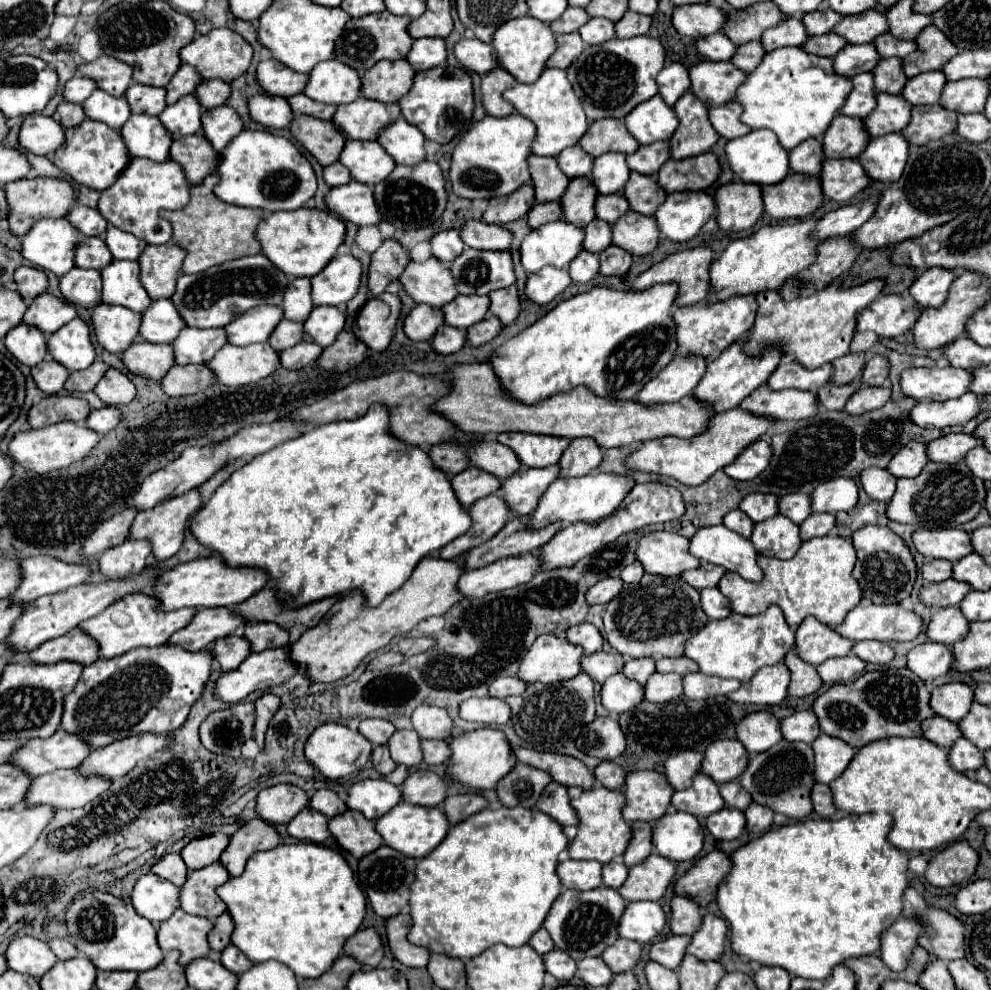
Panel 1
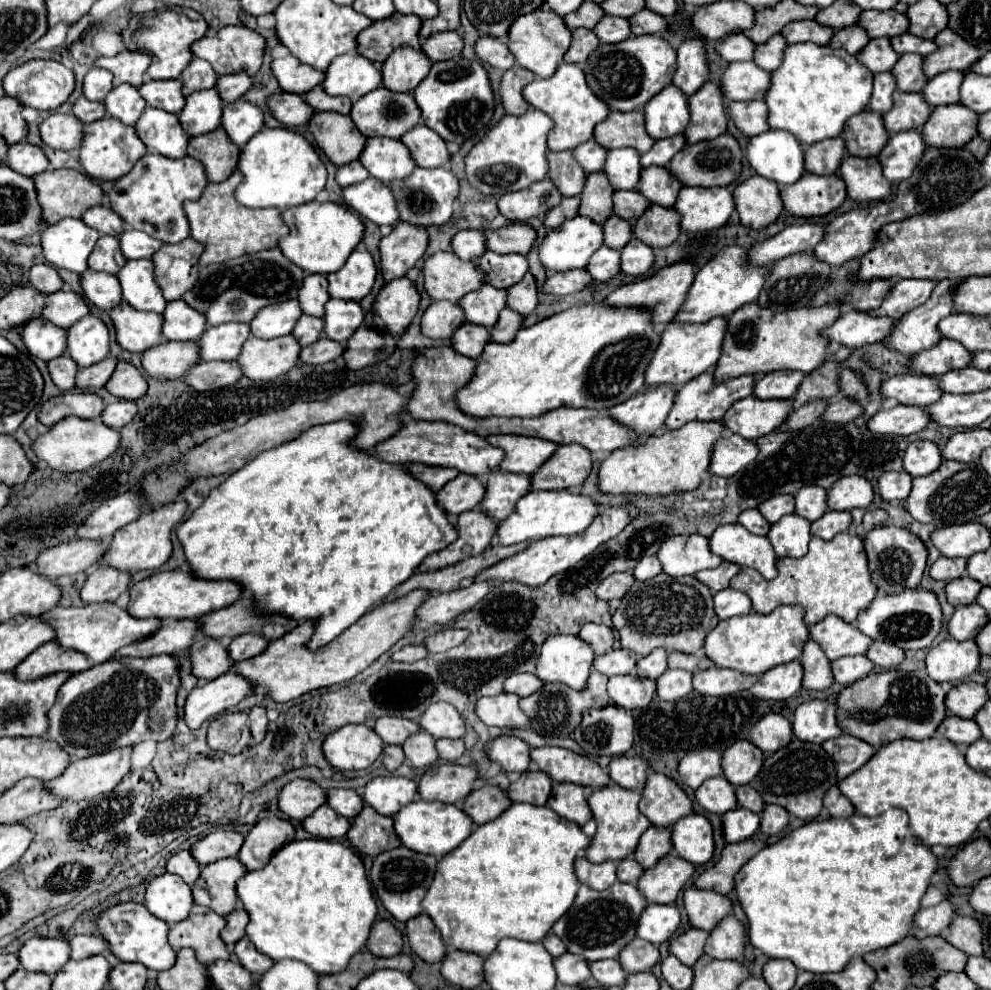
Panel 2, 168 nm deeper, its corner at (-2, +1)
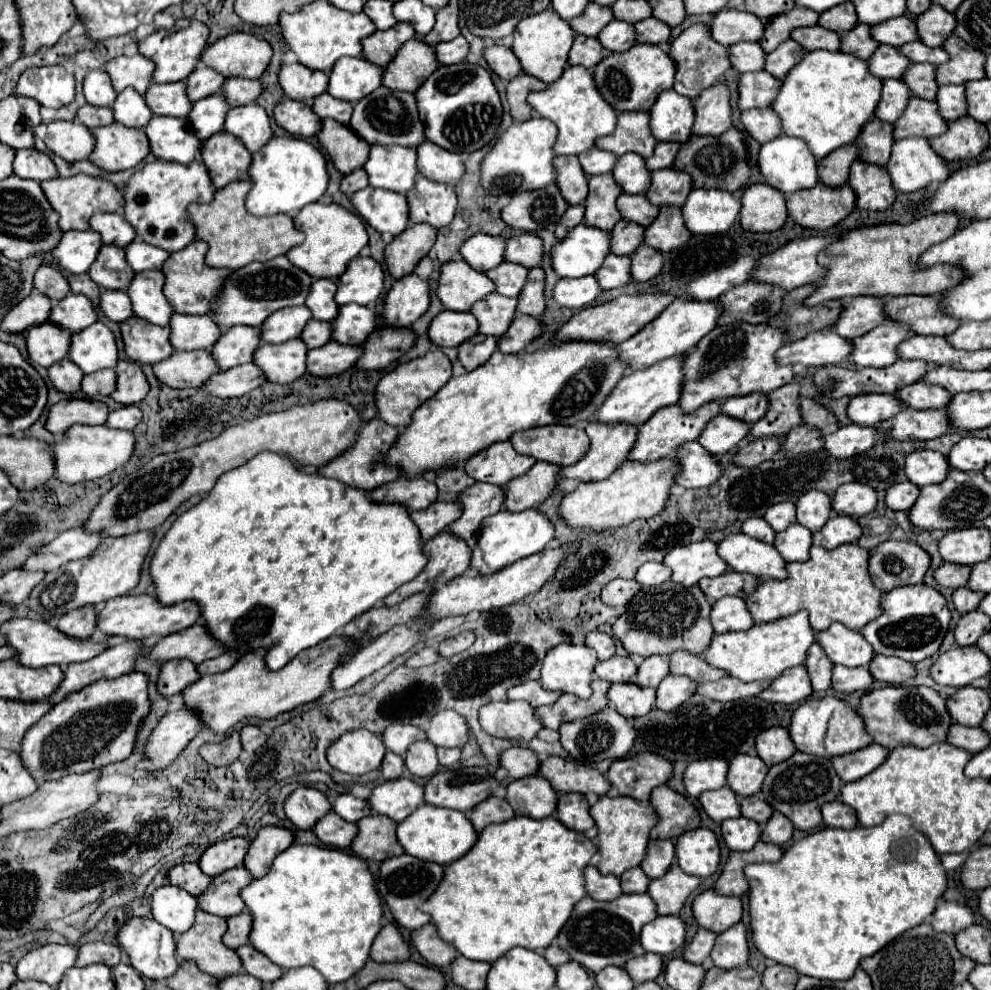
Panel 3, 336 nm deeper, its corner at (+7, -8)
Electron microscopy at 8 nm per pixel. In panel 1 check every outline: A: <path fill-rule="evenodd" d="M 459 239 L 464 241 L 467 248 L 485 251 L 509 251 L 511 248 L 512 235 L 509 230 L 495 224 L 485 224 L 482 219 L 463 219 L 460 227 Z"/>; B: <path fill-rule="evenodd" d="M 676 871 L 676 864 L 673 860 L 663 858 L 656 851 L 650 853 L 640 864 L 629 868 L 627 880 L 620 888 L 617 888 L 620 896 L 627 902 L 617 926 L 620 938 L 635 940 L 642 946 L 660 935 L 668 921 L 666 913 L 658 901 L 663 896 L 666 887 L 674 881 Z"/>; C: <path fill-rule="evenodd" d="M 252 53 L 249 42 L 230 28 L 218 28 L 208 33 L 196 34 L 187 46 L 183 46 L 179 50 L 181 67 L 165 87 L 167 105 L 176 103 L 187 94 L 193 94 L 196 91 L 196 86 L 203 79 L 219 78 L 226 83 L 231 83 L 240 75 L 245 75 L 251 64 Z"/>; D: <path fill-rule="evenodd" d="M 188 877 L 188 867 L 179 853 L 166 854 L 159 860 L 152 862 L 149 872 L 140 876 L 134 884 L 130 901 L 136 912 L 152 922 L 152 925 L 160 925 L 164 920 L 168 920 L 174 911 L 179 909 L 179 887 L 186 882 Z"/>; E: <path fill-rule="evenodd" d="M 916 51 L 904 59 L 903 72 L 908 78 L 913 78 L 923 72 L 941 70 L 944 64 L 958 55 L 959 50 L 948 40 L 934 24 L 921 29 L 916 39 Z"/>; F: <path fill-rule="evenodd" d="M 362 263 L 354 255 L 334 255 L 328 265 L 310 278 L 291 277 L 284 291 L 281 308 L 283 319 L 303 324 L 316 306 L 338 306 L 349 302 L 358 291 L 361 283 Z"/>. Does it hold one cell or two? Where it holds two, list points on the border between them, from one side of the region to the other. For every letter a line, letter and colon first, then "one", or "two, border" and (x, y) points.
A: one
B: two, border (657, 901), (641, 899), (627, 903)
C: two, border (181, 63), (188, 63), (203, 78)
D: two, border (149, 871), (174, 883), (178, 887)
E: one
F: two, border (311, 279), (310, 296), (315, 306)

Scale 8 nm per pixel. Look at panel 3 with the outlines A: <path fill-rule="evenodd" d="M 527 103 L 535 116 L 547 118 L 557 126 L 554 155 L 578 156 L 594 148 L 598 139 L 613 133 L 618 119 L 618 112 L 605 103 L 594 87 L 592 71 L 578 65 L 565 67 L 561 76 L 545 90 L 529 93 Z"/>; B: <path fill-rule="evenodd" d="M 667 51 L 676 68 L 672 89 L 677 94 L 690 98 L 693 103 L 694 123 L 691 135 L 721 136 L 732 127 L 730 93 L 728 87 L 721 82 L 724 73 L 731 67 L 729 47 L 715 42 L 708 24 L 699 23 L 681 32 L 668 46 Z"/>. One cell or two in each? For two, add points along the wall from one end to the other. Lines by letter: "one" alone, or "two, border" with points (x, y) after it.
A: one
B: two, border (720, 82), (707, 87), (692, 100)

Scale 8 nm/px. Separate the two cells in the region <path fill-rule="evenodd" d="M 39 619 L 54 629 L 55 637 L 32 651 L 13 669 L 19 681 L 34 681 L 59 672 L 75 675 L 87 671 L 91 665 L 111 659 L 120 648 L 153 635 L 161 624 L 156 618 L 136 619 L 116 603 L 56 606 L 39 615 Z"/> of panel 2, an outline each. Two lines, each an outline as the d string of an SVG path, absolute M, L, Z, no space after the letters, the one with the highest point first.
M116 603L82 604L76 607L56 606L39 615L39 619L54 629L53 641L58 646L86 655L92 665L104 663L115 656L120 648L153 635L161 624L161 620L156 618L136 619Z
M52 640L32 651L13 672L19 681L34 681L59 672L75 675L87 671L91 665L86 655L74 650L65 650Z

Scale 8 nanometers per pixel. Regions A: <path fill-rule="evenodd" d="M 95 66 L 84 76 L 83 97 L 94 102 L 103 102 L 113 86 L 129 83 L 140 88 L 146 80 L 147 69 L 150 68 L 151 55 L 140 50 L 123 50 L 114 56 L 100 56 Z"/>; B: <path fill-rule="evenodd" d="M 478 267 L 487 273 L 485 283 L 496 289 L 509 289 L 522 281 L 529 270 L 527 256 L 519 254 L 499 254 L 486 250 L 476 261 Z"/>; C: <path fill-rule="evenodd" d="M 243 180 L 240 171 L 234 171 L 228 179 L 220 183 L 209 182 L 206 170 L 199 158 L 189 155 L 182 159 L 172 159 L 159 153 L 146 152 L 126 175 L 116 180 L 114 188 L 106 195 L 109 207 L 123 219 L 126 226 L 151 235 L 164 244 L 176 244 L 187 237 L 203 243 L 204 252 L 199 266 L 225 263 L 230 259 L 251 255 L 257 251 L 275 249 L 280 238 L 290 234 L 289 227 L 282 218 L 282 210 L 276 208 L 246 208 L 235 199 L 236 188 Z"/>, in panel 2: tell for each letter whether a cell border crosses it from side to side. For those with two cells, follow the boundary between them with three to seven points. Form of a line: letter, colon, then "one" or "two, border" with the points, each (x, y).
A: two, border (95, 66), (105, 68), (112, 75), (113, 85)
B: one
C: two, border (209, 182), (197, 198), (188, 199), (182, 204), (188, 221), (190, 235)

